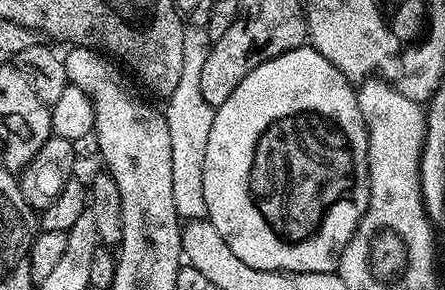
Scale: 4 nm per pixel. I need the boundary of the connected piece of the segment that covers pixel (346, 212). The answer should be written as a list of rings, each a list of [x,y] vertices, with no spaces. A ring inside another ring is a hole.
[[[304,45],[293,49],[289,53],[281,53],[281,57],[273,57],[269,61],[265,61],[265,65],[257,65],[257,69],[253,69],[253,73],[249,73],[249,77],[245,77],[245,81],[241,81],[241,85],[237,85],[237,89],[233,89],[233,93],[229,93],[229,101],[225,101],[225,105],[215,108],[215,116],[213,117],[213,129],[209,129],[209,145],[205,145],[205,205],[207,206],[207,218],[217,229],[217,233],[221,233],[221,237],[225,237],[225,245],[229,245],[229,249],[233,249],[233,253],[237,253],[237,257],[241,257],[241,261],[245,265],[249,265],[258,271],[281,271],[284,273],[332,273],[338,268],[339,258],[345,249],[345,245],[353,237],[353,233],[357,229],[357,225],[361,221],[361,217],[367,208],[369,201],[369,189],[367,188],[367,130],[365,129],[365,121],[361,117],[361,109],[359,108],[359,96],[356,88],[353,86],[352,80],[346,79],[336,67],[329,61],[325,61],[325,57],[321,57],[321,53],[317,53],[314,47]]]

